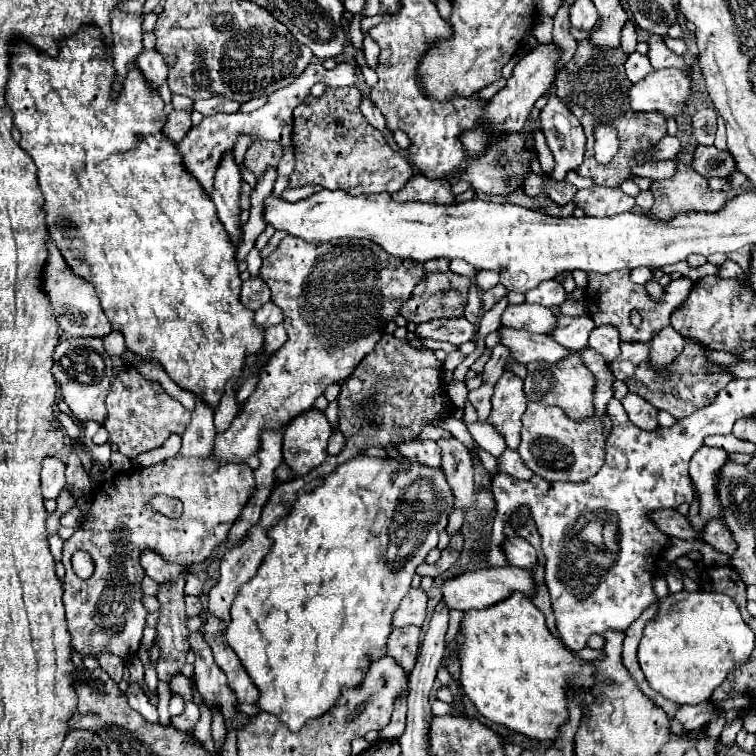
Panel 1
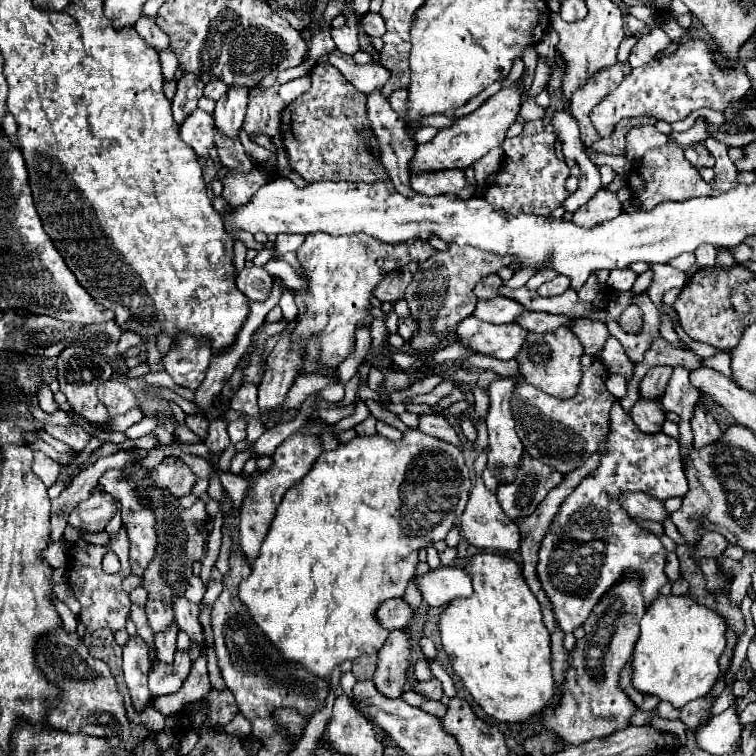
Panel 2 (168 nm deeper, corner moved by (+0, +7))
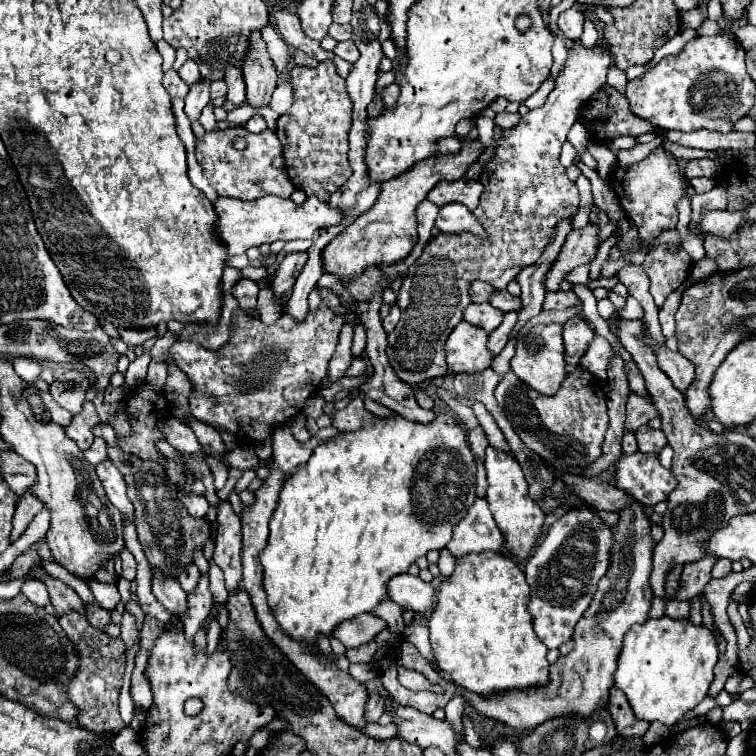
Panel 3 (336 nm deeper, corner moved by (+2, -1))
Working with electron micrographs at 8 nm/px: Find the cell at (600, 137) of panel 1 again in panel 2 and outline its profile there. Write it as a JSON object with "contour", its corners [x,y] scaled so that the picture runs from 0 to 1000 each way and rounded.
{"contour":[[[909,54],[898,60],[890,73],[864,78],[861,83],[837,91],[808,126],[787,139],[787,144],[782,147],[782,160],[795,181],[806,181],[813,173],[816,160],[821,160],[824,155],[861,152],[866,157],[893,163],[927,142],[954,147],[962,139],[983,131],[991,118],[993,104],[988,102],[988,97],[978,91],[951,91],[943,83],[940,65],[933,54]]]}

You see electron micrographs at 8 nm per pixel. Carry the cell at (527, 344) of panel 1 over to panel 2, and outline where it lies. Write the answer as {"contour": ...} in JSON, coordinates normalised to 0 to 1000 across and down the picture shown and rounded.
{"contour":[[[618,419],[607,430],[604,440],[610,451],[631,467],[652,470],[657,475],[679,475],[692,462],[692,451],[700,438],[684,427],[649,430],[644,425]]]}

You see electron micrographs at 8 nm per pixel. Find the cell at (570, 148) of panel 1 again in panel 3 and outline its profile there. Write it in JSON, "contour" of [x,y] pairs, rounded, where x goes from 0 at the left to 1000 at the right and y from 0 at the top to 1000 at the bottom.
{"contour":[[[755,290],[739,292],[739,298],[734,300],[734,308],[731,308],[731,316],[724,324],[724,329],[718,332],[718,337],[713,340],[713,345],[708,351],[694,353],[692,361],[687,361],[681,366],[684,374],[689,377],[689,401],[692,401],[692,406],[689,406],[689,414],[684,419],[684,430],[679,433],[676,446],[681,446],[687,440],[687,435],[702,419],[708,419],[716,411],[716,403],[718,403],[718,396],[721,396],[721,380],[718,380],[721,361],[729,356],[729,348],[739,337],[742,324],[747,321],[747,313],[750,313],[753,306],[755,306]]]}

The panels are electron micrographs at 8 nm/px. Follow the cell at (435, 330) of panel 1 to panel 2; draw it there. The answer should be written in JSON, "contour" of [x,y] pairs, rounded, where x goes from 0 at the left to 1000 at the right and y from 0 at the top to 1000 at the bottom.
{"contour":[[[544,419],[538,422],[528,422],[528,443],[536,448],[536,451],[544,451],[544,446],[554,438],[554,427]]]}

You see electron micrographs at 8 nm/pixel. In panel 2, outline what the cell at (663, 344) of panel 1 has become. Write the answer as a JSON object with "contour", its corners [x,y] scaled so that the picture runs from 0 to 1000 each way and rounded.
{"contour":[[[872,483],[872,485],[861,488],[861,491],[856,491],[851,504],[845,507],[848,525],[853,525],[853,528],[869,528],[869,525],[874,525],[880,512],[882,512],[882,504],[885,504],[888,493],[890,493],[890,488],[882,485],[882,483]]]}

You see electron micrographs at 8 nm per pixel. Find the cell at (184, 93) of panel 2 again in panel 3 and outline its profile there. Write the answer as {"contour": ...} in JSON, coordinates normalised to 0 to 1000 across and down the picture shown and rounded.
{"contour":[[[247,78],[245,86],[237,91],[237,102],[247,110],[247,112],[255,112],[261,110],[263,104],[263,91],[261,91],[261,83],[255,78]]]}

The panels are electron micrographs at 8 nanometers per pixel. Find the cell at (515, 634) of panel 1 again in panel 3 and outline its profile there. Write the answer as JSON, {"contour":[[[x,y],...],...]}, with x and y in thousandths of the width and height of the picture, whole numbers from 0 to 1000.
{"contour":[[[620,731],[604,739],[599,761],[589,763],[581,774],[578,800],[567,819],[567,845],[581,885],[586,885],[604,906],[634,919],[721,906],[726,898],[726,877],[721,872],[724,856],[705,835],[702,813],[697,808],[700,784],[702,779],[694,761],[676,737],[660,731]]]}

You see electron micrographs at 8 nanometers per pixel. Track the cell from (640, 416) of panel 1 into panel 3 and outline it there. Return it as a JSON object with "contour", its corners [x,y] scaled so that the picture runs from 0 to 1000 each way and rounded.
{"contour":[[[851,562],[840,573],[840,578],[843,578],[843,589],[845,589],[848,599],[874,599],[874,594],[882,589],[874,567],[861,567],[856,562]]]}

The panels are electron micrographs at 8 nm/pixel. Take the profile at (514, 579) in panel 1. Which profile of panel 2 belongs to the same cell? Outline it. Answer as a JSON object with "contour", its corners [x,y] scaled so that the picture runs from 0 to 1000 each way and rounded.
{"contour":[[[581,750],[562,763],[554,763],[560,792],[570,803],[591,803],[604,790],[623,790],[623,761],[607,750]]]}

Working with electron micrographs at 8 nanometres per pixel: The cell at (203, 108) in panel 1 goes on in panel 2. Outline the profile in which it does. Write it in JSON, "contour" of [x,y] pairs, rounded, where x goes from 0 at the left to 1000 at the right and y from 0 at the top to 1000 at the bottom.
{"contour":[[[279,107],[279,110],[271,112],[269,126],[276,128],[276,131],[282,131],[282,134],[287,134],[290,128],[295,128],[295,123],[300,123],[300,118],[303,118],[303,115],[295,112],[295,107]]]}

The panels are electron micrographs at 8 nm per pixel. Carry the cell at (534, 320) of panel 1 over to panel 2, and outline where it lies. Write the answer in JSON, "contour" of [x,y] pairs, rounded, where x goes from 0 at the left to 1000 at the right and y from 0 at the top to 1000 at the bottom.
{"contour":[[[652,393],[652,396],[636,396],[631,398],[631,406],[626,411],[628,419],[636,425],[649,425],[649,427],[679,427],[689,414],[692,403],[681,401],[681,396],[673,393]]]}

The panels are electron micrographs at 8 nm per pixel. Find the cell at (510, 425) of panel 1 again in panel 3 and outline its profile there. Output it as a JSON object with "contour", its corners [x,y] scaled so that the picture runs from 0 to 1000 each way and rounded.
{"contour":[[[644,591],[642,620],[644,620],[644,636],[647,636],[644,665],[647,665],[647,673],[652,679],[657,697],[665,705],[665,713],[668,713],[663,731],[676,731],[679,737],[692,742],[702,734],[705,724],[710,721],[710,713],[716,708],[724,681],[713,671],[713,665],[700,657],[700,644],[697,644],[694,628],[692,628],[687,612],[676,602],[663,599],[655,591]]]}

